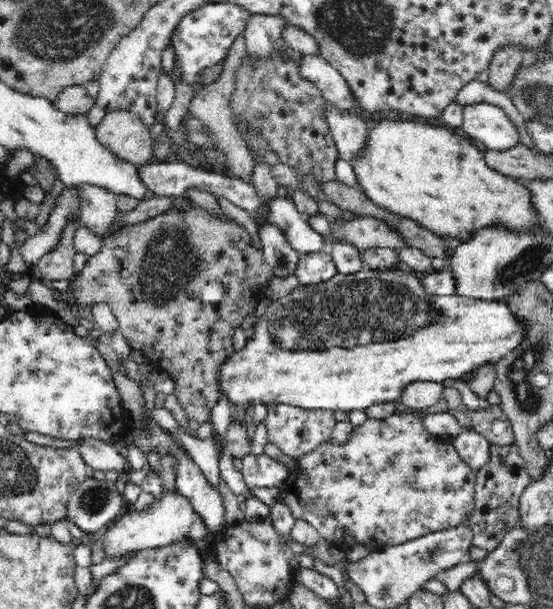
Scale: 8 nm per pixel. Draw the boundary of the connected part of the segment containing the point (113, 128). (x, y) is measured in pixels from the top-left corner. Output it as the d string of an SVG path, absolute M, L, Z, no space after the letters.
M117 109L107 112L95 133L116 157L133 165L147 164L153 156L153 138L141 123L141 117L131 111Z

